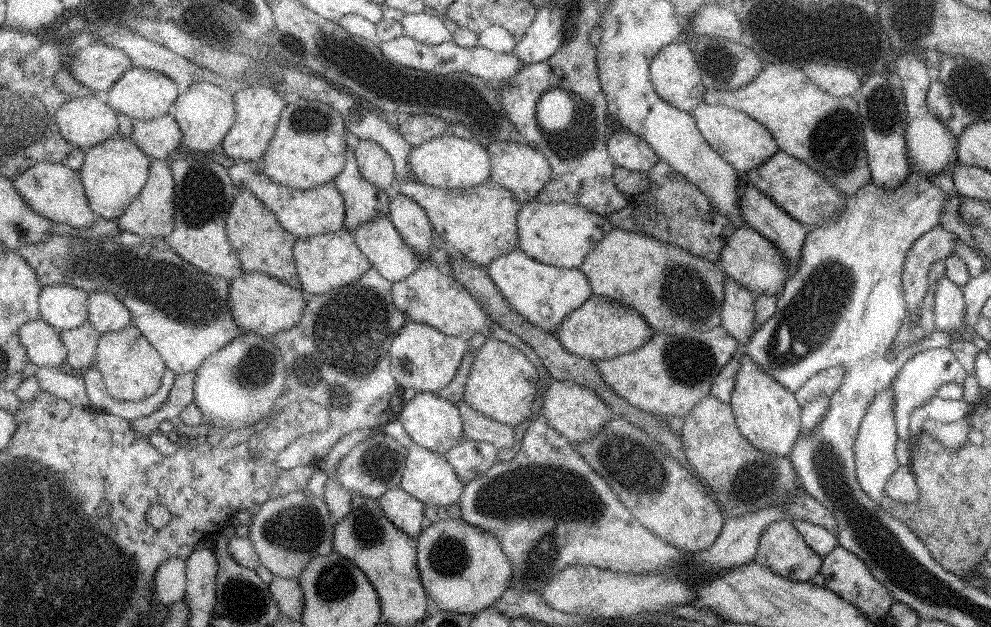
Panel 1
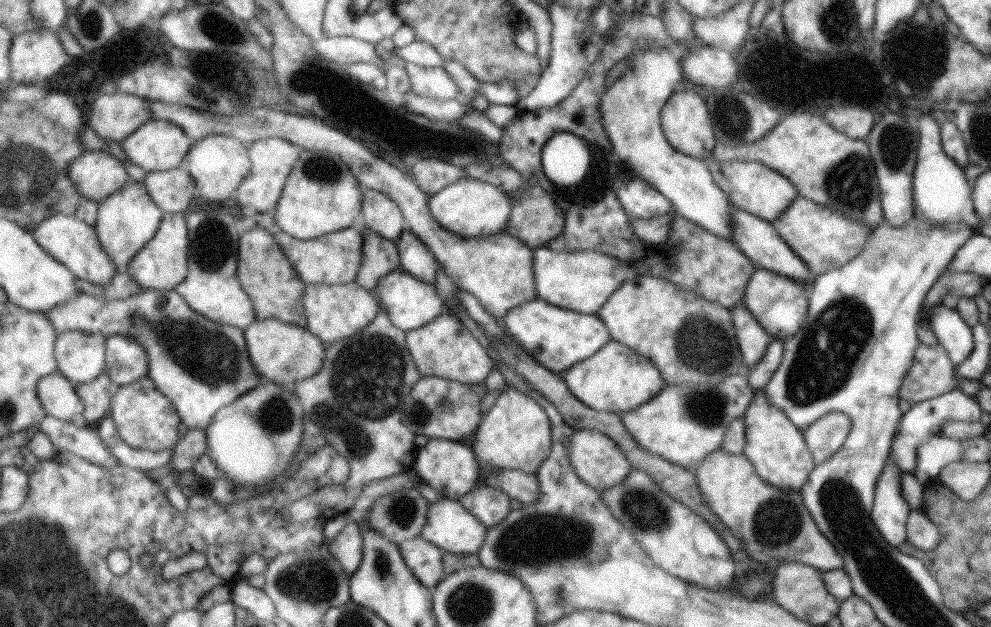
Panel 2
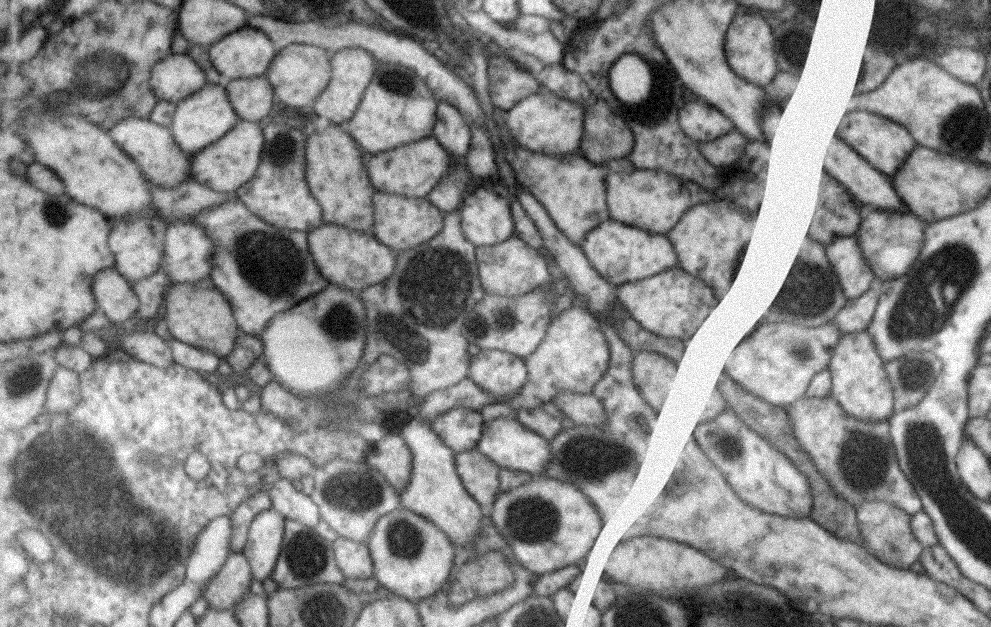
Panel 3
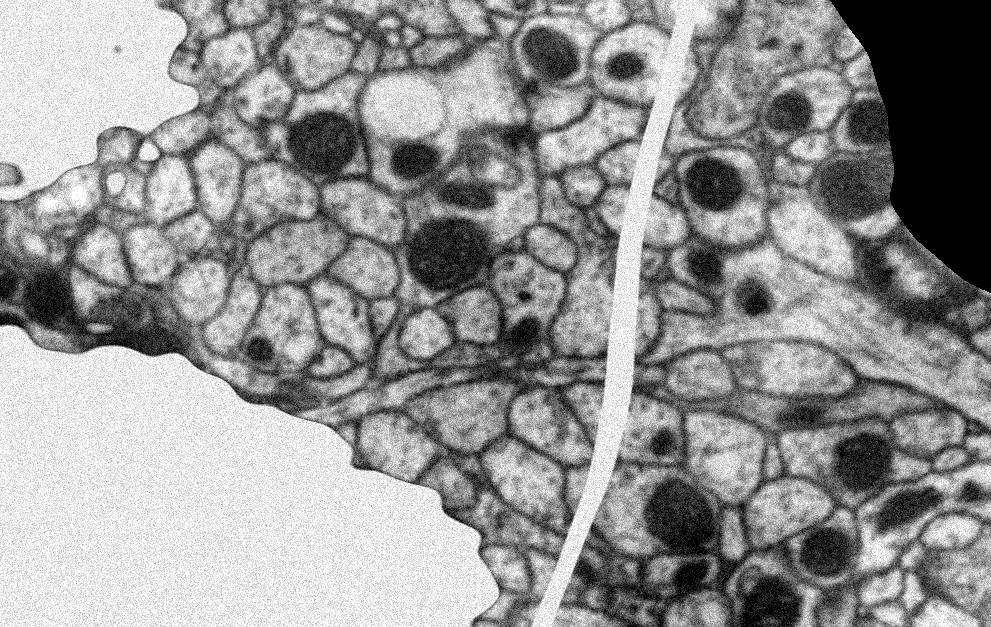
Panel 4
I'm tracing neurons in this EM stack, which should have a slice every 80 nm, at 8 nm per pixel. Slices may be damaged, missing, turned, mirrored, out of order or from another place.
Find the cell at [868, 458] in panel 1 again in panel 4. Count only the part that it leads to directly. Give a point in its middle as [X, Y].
[953, 531]

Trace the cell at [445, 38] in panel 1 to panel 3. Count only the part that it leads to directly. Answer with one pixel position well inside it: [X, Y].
[501, 4]

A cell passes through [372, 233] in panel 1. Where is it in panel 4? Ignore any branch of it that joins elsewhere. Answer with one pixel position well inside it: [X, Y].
[428, 335]

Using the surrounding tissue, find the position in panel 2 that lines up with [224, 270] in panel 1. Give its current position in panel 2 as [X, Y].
[236, 320]

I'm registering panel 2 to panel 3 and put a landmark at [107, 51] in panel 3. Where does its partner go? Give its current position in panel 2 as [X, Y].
[25, 151]

